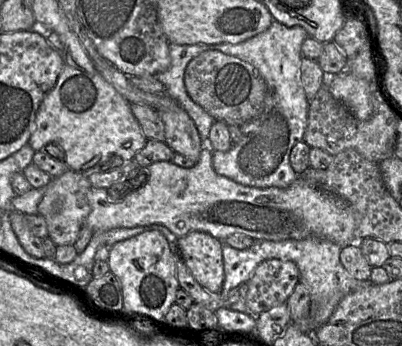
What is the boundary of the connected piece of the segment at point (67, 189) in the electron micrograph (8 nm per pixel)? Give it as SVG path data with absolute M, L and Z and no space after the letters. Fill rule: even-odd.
M68 169L61 176L53 178L45 188L46 190L39 203L37 214L44 217L48 236L58 246L74 245L86 217L91 212L91 207L87 201L87 193L92 188L92 185L88 176Z

